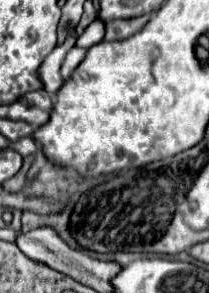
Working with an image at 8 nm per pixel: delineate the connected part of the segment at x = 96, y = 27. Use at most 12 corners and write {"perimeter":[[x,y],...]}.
{"perimeter":[[95,20],[77,38],[77,46],[101,42],[105,36],[105,22]]}

